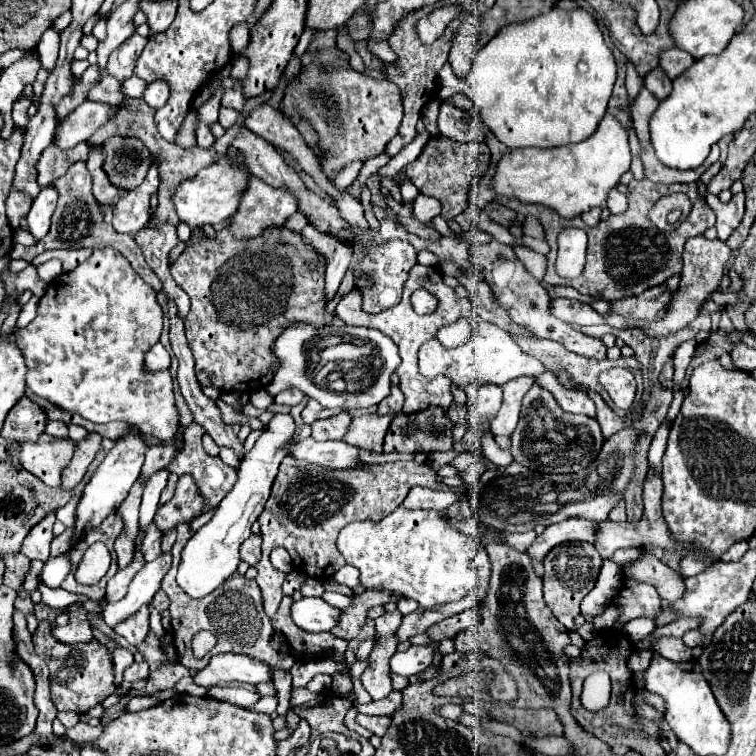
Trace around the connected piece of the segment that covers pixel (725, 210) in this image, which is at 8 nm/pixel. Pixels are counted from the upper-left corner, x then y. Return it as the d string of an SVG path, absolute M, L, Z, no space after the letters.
M739 192L735 194L727 204L719 202L719 200L713 200L713 194L705 194L707 198L707 204L715 210L717 214L717 232L719 232L719 240L727 240L731 236L731 232L739 226L741 222L741 216L745 212L745 194Z

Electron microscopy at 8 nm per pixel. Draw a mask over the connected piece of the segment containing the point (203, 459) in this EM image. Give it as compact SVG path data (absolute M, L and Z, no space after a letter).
M191 424L189 428L185 428L183 432L183 448L179 452L179 456L175 456L175 460L169 464L169 472L175 472L177 476L193 476L199 494L203 496L203 512L209 512L213 508L217 508L217 504L223 500L223 496L233 488L233 484L237 482L237 472L229 466L225 466L221 462L221 458L213 458L209 456L203 446L201 446L201 436L205 434L205 430L199 424Z

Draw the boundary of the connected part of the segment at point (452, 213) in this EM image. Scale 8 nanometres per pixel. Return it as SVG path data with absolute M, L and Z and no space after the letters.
M431 136L429 142L425 144L423 152L419 154L419 158L411 164L407 164L403 170L399 170L399 174L393 176L393 182L399 186L401 180L411 180L417 190L425 196L437 198L441 202L441 218L443 220L453 220L455 216L463 214L467 208L467 196L469 196L469 188L471 188L471 180L479 174L483 174L489 166L489 148L485 142L469 142L469 144L461 144L461 142L453 142L445 136Z

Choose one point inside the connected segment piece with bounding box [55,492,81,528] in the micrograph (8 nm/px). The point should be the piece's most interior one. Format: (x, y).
(67, 513)

